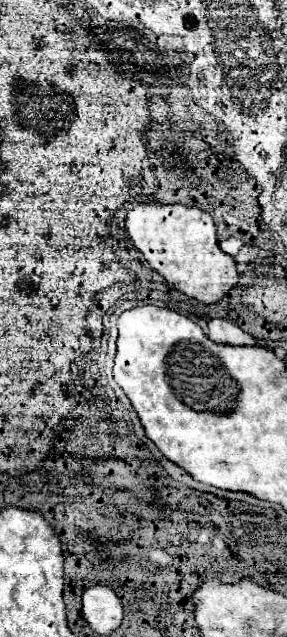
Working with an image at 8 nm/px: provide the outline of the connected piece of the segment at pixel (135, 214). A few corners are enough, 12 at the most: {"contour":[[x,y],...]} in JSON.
{"contour":[[141,203],[127,235],[177,291],[215,303],[239,281],[199,207]]}

